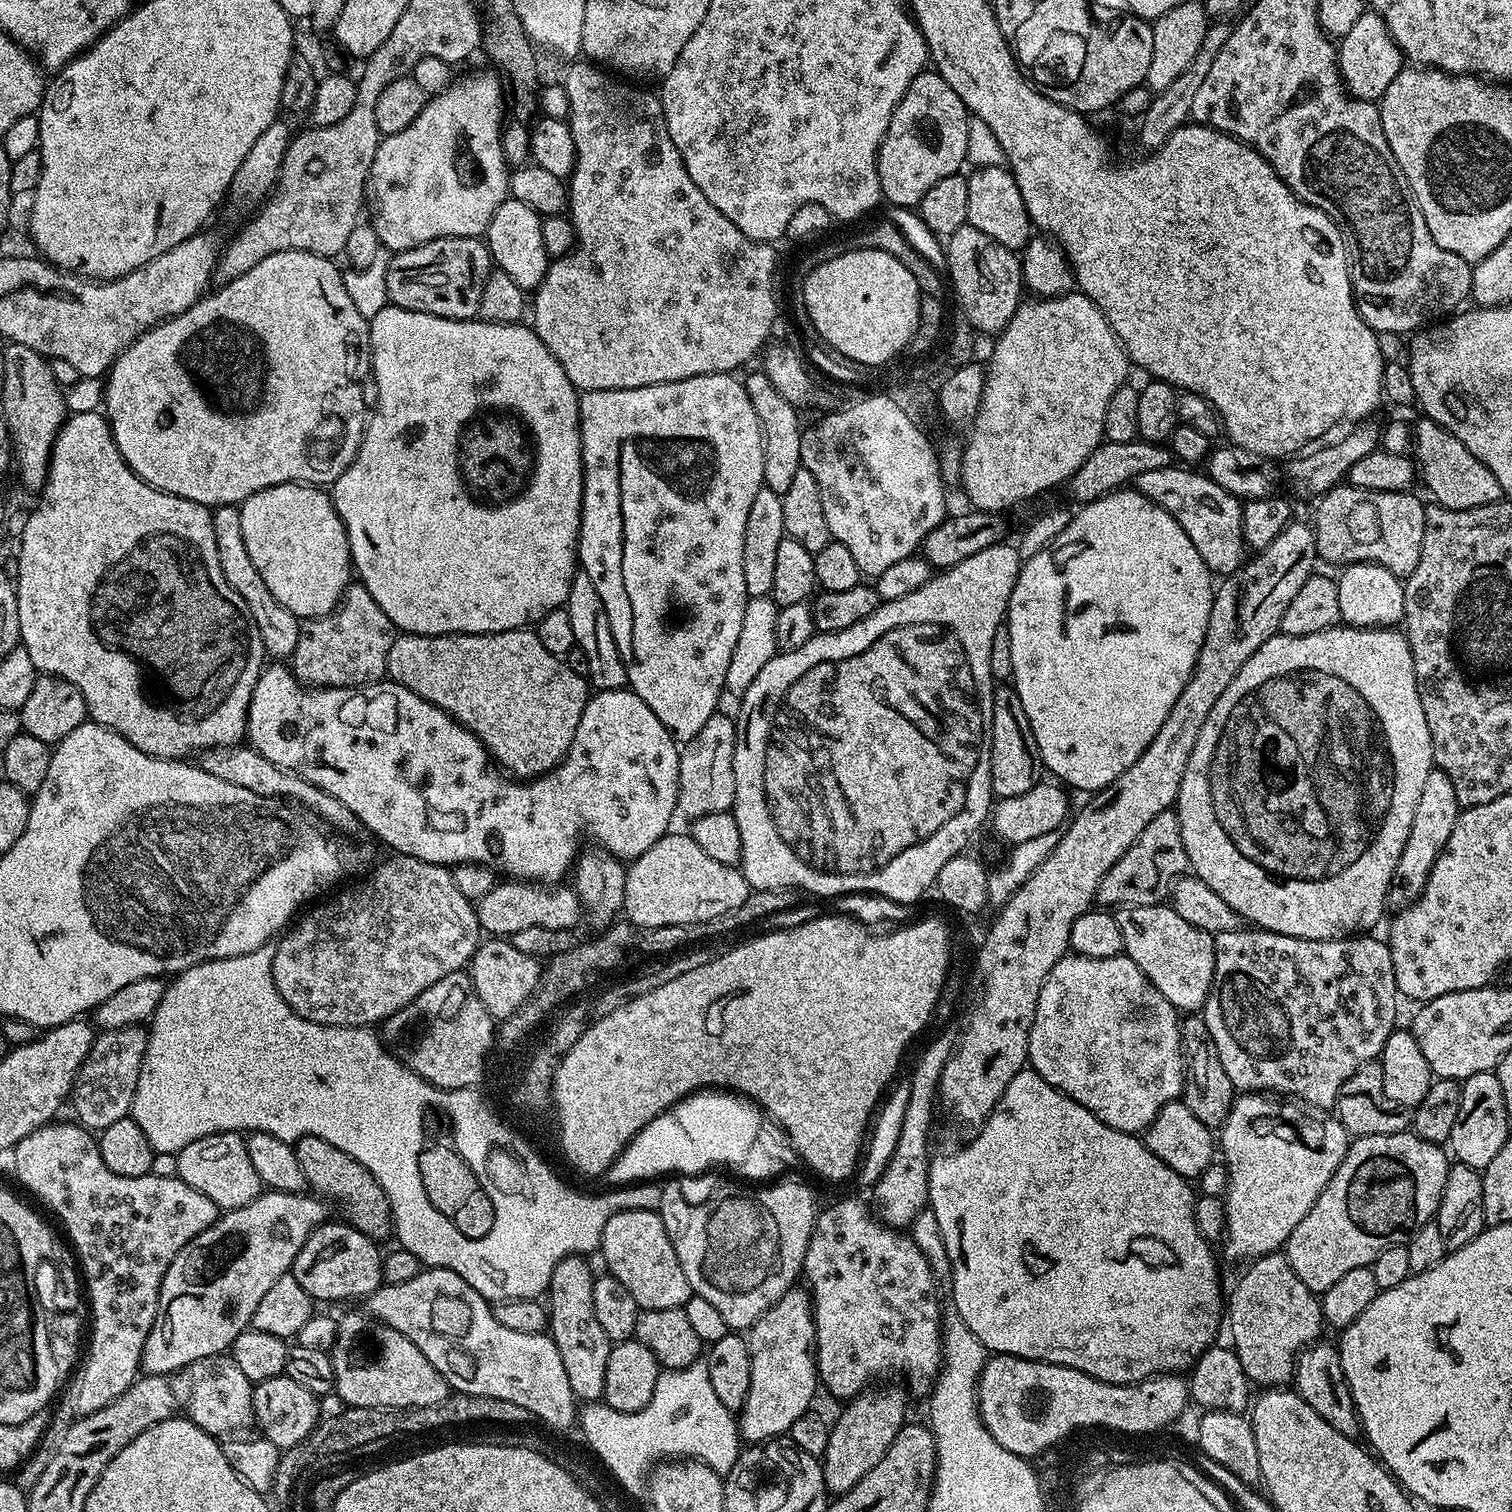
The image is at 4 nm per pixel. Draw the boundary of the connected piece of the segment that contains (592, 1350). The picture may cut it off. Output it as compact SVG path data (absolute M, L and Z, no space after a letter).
M577 1254L562 1258L558 1266L554 1266L552 1277L546 1293L546 1311L548 1313L547 1331L550 1333L554 1346L558 1346L558 1354L562 1354L562 1366L566 1366L566 1379L570 1381L570 1390L580 1402L596 1402L603 1397L606 1386L606 1366L610 1362L610 1354L614 1347L612 1341L602 1330L598 1317L594 1314L594 1271L587 1264L583 1255Z

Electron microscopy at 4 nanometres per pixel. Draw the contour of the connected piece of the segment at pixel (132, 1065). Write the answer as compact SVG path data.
M139 1024L122 1026L118 1030L109 1032L101 1031L93 1039L90 1050L78 1070L78 1074L72 1083L72 1095L70 1097L70 1108L76 1111L75 1119L83 1127L89 1130L99 1130L118 1122L118 1118L129 1115L134 1102L134 1090L138 1090L138 1074L142 1070L142 1062L148 1045L149 1029Z

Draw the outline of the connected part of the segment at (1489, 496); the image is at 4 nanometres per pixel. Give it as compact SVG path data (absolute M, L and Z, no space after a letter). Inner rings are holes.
M1420 418L1414 424L1414 460L1418 465L1418 476L1428 487L1431 499L1450 510L1470 510L1478 506L1501 503L1504 491L1498 486L1498 478L1454 434L1427 418Z

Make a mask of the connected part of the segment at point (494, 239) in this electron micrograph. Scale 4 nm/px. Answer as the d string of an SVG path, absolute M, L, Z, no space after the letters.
M509 198L502 202L502 206L498 206L498 210L494 210L486 233L486 243L493 265L499 271L510 274L510 278L514 278L514 282L518 282L520 288L534 290L542 282L550 263L546 246L543 245L543 219L534 210L530 210L530 206L526 206L526 202L518 202Z

